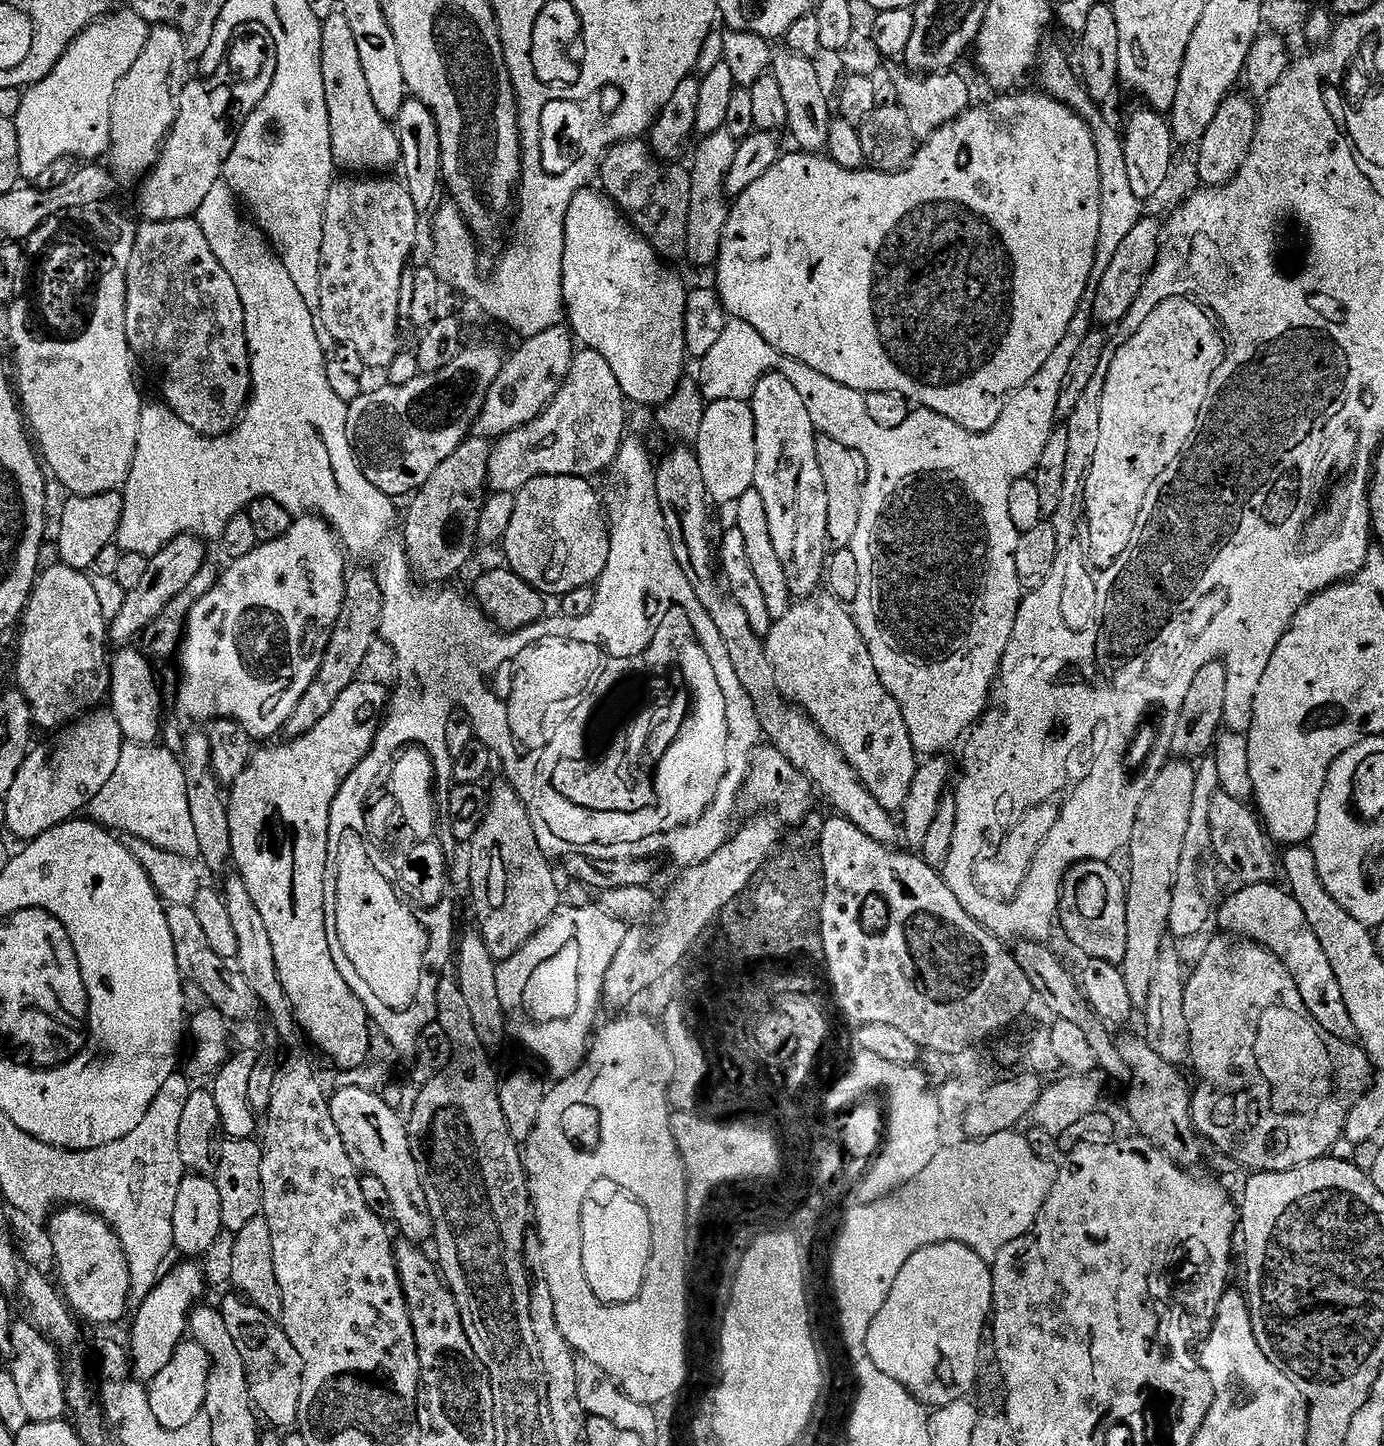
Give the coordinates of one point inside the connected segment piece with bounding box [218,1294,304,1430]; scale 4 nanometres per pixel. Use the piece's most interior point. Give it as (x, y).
(274, 1372)

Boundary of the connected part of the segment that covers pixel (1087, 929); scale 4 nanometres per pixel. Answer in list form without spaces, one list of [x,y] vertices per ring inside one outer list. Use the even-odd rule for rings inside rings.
[[[1087,860],[1081,864],[1075,864],[1064,875],[1064,888],[1060,892],[1059,927],[1064,927],[1068,940],[1080,952],[1085,952],[1088,960],[1101,960],[1111,964],[1120,964],[1126,958],[1126,902],[1128,890],[1123,875],[1112,869],[1111,863],[1103,860]]]

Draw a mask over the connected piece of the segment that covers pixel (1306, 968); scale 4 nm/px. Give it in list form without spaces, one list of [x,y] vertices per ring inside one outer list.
[[[1279,883],[1270,884],[1246,884],[1237,887],[1237,892],[1232,892],[1220,904],[1220,909],[1215,909],[1214,920],[1221,924],[1221,929],[1235,934],[1245,940],[1251,940],[1253,944],[1261,944],[1266,950],[1270,950],[1288,968],[1288,972],[1294,978],[1298,986],[1298,994],[1302,994],[1304,1008],[1312,1015],[1312,1021],[1322,1030],[1334,1034],[1334,1038],[1349,1042],[1357,1039],[1354,1030],[1354,1021],[1350,1018],[1350,1010],[1346,1010],[1346,1001],[1342,999],[1342,990],[1338,987],[1338,978],[1334,978],[1334,970],[1330,970],[1330,961],[1322,946],[1318,943],[1318,937],[1314,930],[1310,930],[1310,922],[1306,922],[1306,914],[1302,914],[1302,906],[1292,897],[1292,893],[1279,888]]]

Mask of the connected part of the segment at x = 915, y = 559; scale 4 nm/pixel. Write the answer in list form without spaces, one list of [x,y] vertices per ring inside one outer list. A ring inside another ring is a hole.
[[[1051,38],[1045,39],[1041,43],[1040,54],[1037,57],[1037,74],[1039,80],[1045,84],[1043,87],[1046,89],[1047,95],[1052,96],[1058,102],[1067,104],[1070,110],[1074,110],[1074,114],[1078,114],[1088,123],[1088,129],[1094,140],[1094,150],[1098,150],[1098,186],[1100,187],[1098,246],[1094,254],[1094,270],[1090,270],[1086,294],[1082,298],[1080,308],[1074,314],[1074,318],[1070,318],[1070,330],[1066,334],[1066,338],[1062,338],[1062,342],[1058,342],[1058,350],[1054,350],[1054,354],[1050,354],[1050,358],[1046,358],[1042,370],[1038,370],[1038,374],[1034,374],[1034,378],[1030,378],[1030,382],[1026,382],[1026,386],[1022,386],[1004,401],[1004,409],[1002,414],[998,414],[998,422],[994,422],[994,426],[990,426],[988,432],[968,432],[962,426],[955,424],[950,418],[942,418],[942,414],[934,414],[930,409],[921,407],[909,411],[906,422],[902,422],[902,426],[897,428],[878,426],[874,422],[874,418],[870,418],[870,414],[866,414],[864,393],[850,390],[850,386],[842,386],[838,382],[834,382],[834,378],[826,378],[826,374],[818,374],[818,370],[810,370],[810,366],[806,366],[802,361],[784,356],[778,350],[774,350],[774,346],[770,346],[770,342],[766,342],[766,338],[762,338],[762,334],[758,334],[758,330],[754,330],[754,326],[750,326],[750,322],[729,319],[722,334],[719,335],[718,342],[707,351],[705,357],[698,360],[698,366],[700,366],[698,383],[700,393],[703,394],[705,401],[711,402],[720,399],[751,401],[756,389],[756,383],[763,378],[765,372],[781,372],[793,384],[794,390],[798,390],[803,404],[806,405],[806,411],[810,414],[810,422],[814,422],[817,433],[822,436],[829,436],[834,442],[842,442],[842,446],[850,446],[850,450],[864,456],[868,470],[864,488],[860,491],[858,530],[854,530],[854,538],[850,545],[855,561],[858,562],[858,594],[855,603],[851,605],[850,611],[856,621],[858,630],[862,634],[862,638],[866,642],[866,646],[870,650],[870,658],[874,658],[874,670],[878,670],[878,678],[882,682],[882,686],[886,686],[886,690],[898,702],[898,706],[902,710],[902,718],[906,718],[906,730],[910,734],[910,742],[915,746],[917,753],[920,754],[943,753],[945,751],[943,748],[950,747],[960,735],[963,737],[983,717],[989,707],[988,691],[991,688],[993,691],[994,681],[997,679],[1006,646],[1010,642],[1010,634],[1014,630],[1014,622],[1018,618],[1018,610],[1022,599],[1022,589],[1018,582],[1018,566],[1014,566],[1014,554],[1018,550],[1021,533],[1014,526],[1014,522],[1010,522],[1010,486],[1014,486],[1014,482],[1031,477],[1039,464],[1046,442],[1050,441],[1053,429],[1058,424],[1056,417],[1058,396],[1062,391],[1062,382],[1065,381],[1066,374],[1069,371],[1070,360],[1077,353],[1078,346],[1086,341],[1086,336],[1094,328],[1092,307],[1094,306],[1094,294],[1098,290],[1098,282],[1102,282],[1102,277],[1105,276],[1106,269],[1110,267],[1110,261],[1114,259],[1118,245],[1130,235],[1130,230],[1134,230],[1134,226],[1138,226],[1138,222],[1142,218],[1142,211],[1140,212],[1142,202],[1133,193],[1129,183],[1129,175],[1126,174],[1126,156],[1123,153],[1124,141],[1121,129],[1119,127],[1116,129],[1104,117],[1104,112],[1100,109],[1103,107],[1096,100],[1090,98],[1090,94],[1078,79],[1077,73],[1074,71],[1073,61],[1072,64],[1068,61],[1067,54]]]

